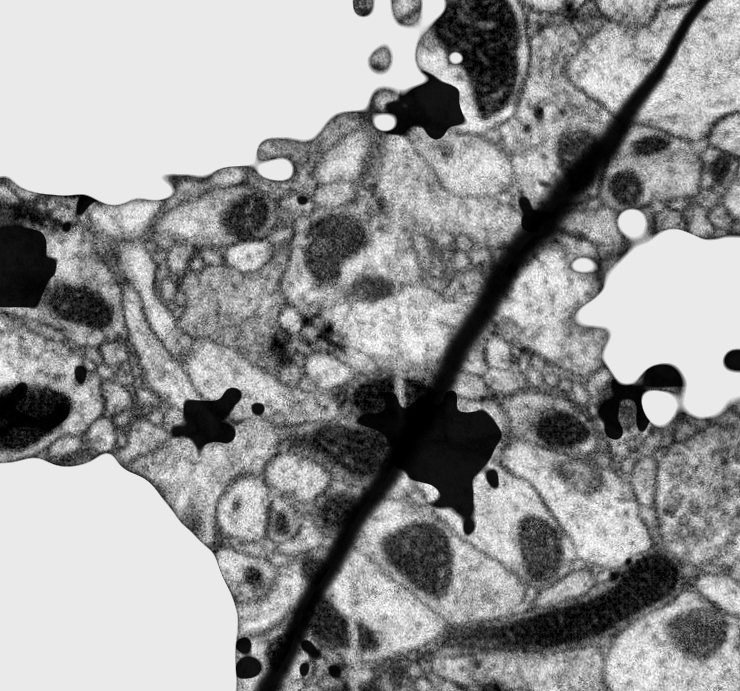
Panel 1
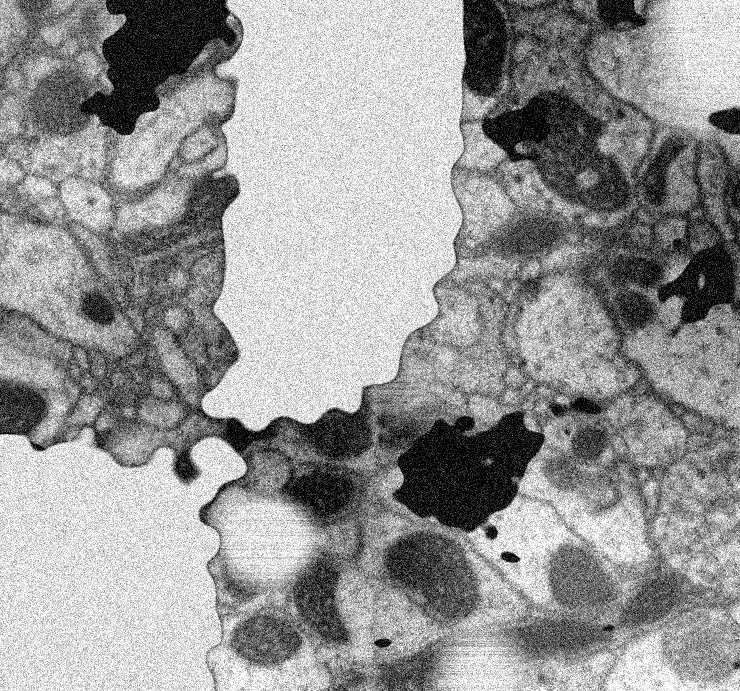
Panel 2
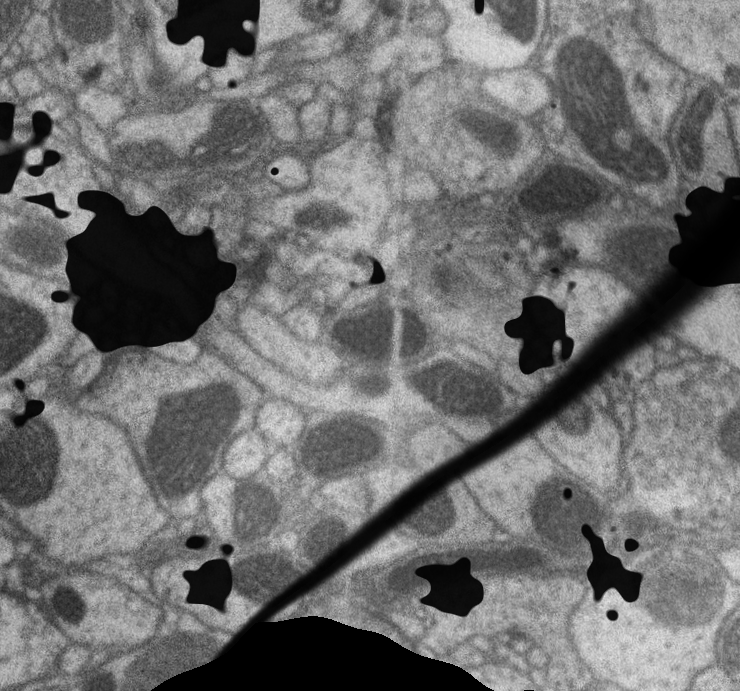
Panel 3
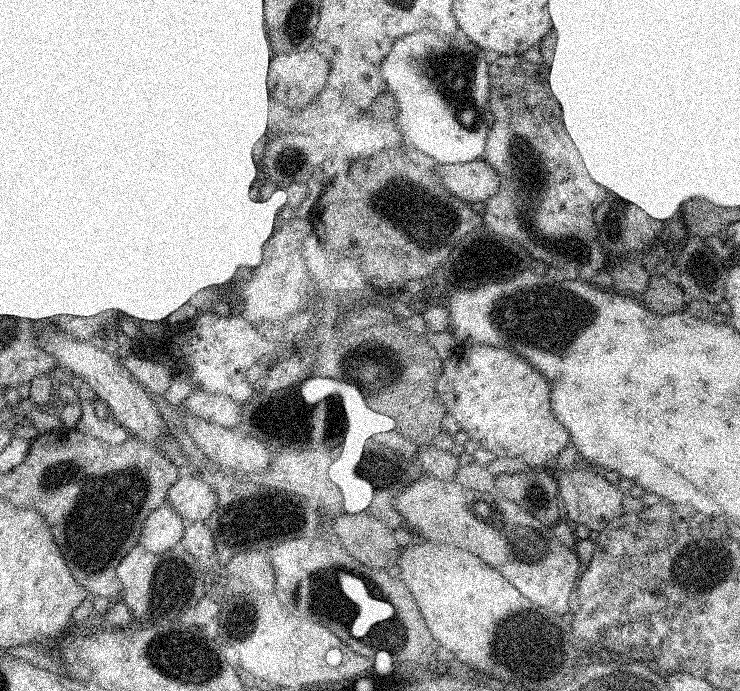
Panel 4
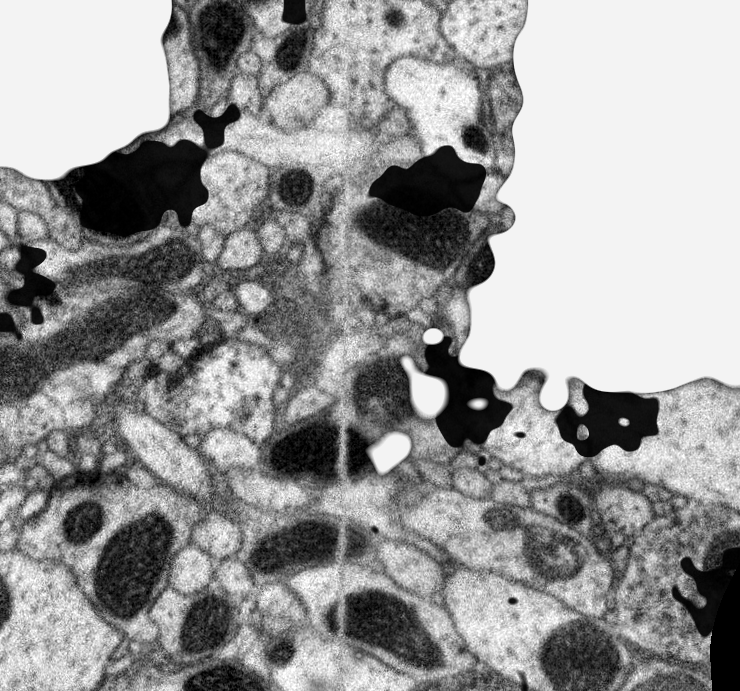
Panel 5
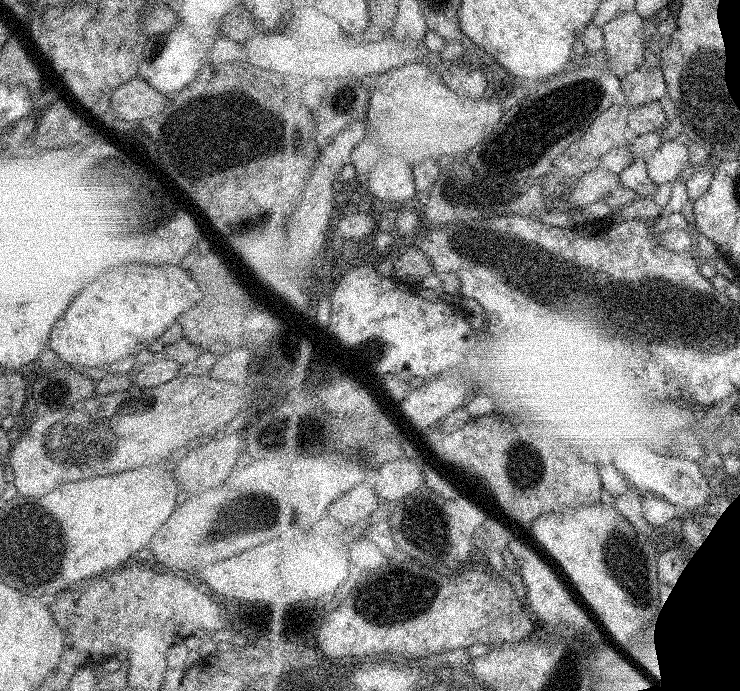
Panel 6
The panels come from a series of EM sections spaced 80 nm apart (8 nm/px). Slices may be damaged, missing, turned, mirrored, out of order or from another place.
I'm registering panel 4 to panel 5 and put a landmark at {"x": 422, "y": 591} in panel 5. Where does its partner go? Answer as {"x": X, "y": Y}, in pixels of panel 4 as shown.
{"x": 386, "y": 573}

